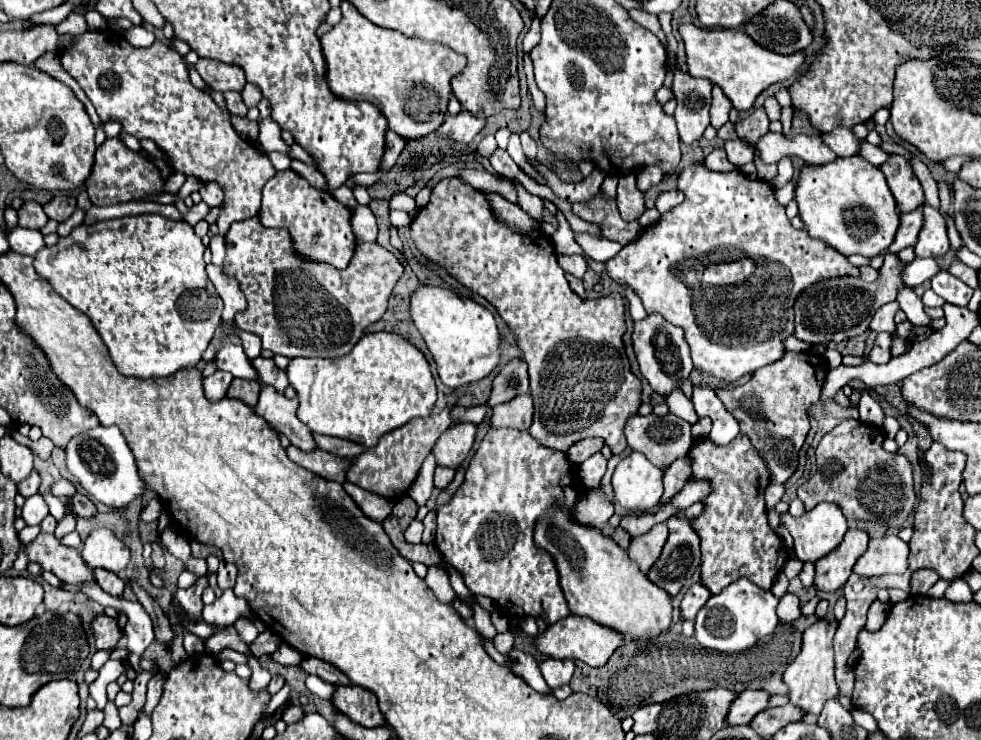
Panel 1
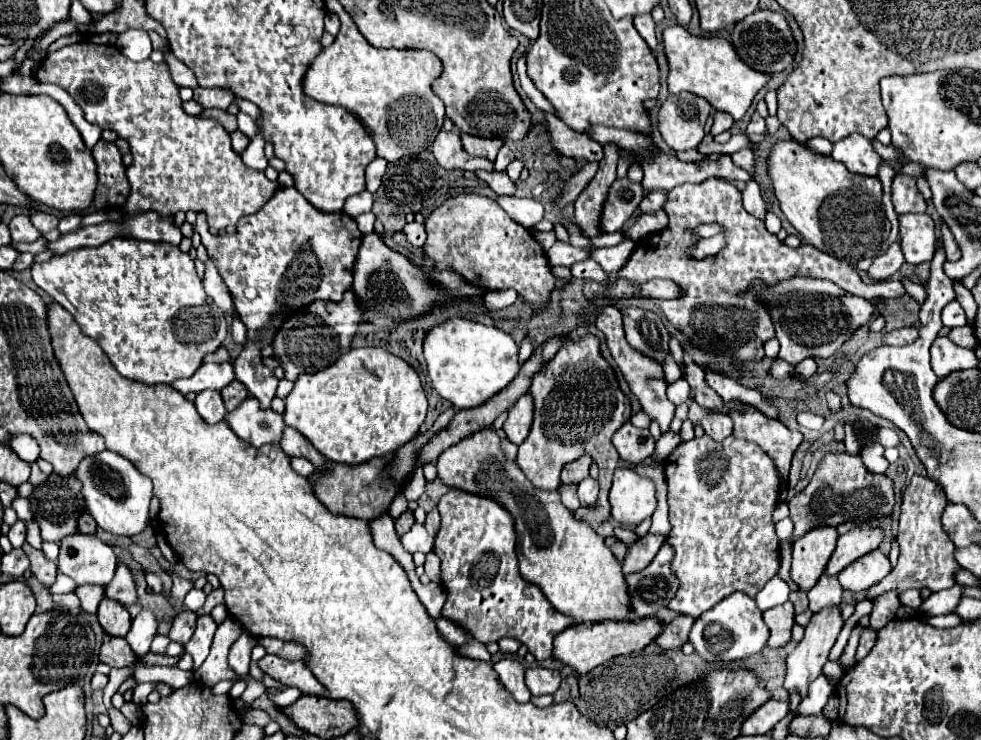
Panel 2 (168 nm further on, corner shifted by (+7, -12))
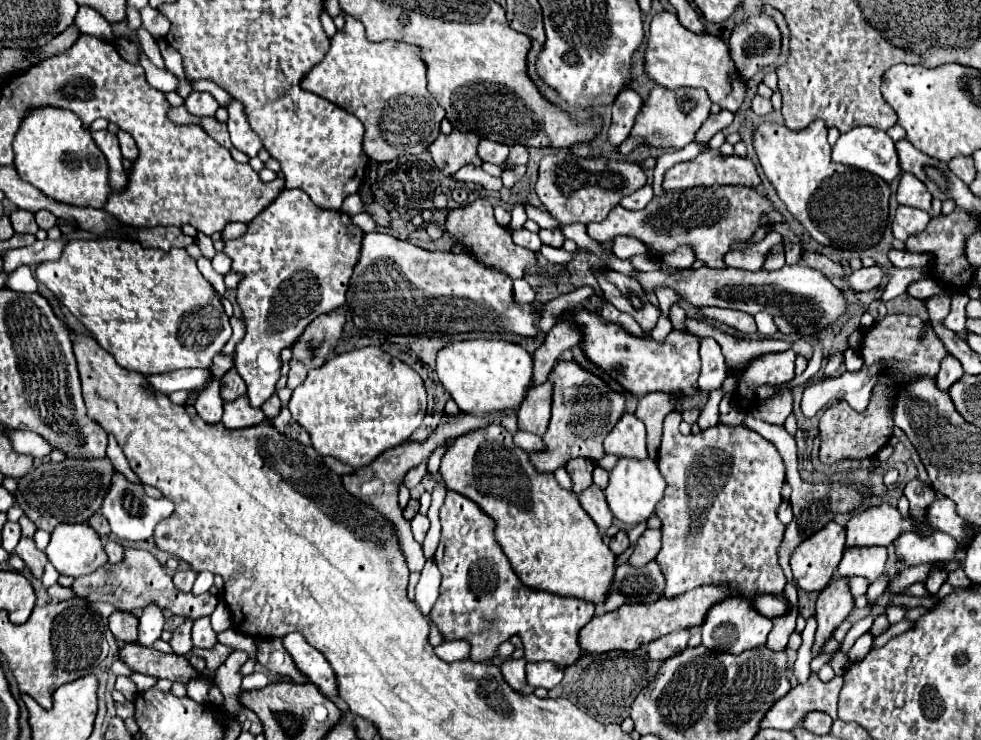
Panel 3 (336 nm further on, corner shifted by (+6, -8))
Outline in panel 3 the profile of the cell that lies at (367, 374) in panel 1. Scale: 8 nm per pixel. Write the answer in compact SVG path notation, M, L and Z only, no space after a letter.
M378 347L340 353L308 373L288 403L292 417L310 433L320 455L332 455L352 469L370 465L386 449L402 445L426 415L426 389L420 375Z

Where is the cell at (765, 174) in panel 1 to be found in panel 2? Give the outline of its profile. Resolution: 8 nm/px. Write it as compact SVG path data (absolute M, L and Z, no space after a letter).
M739 149L737 153L731 155L732 161L735 161L739 167L747 169L753 175L753 151L751 149Z

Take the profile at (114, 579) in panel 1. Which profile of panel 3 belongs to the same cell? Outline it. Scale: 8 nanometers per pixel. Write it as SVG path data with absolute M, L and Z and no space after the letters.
M114 611L108 617L108 627L120 643L134 643L138 637L138 619L132 613Z

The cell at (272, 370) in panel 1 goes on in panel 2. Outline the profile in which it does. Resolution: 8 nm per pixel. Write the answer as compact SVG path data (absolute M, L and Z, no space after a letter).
M279 187L257 213L241 217L239 229L233 237L213 237L208 231L203 213L197 215L197 233L201 235L201 243L207 249L209 259L215 261L219 275L229 287L235 311L247 329L245 347L233 361L235 379L247 387L249 395L259 401L261 409L269 409L279 381L275 373L261 363L261 345L271 345L283 321L287 321L291 313L305 309L311 301L339 303L343 299L343 293L351 287L351 271L363 233L357 229L353 217L345 213L319 213L319 209L311 207L311 203L293 187Z

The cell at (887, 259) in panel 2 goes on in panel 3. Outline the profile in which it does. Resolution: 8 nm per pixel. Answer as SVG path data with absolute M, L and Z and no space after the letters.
M872 265L872 267L862 267L862 269L854 271L846 281L848 281L850 289L862 293L862 291L870 291L870 289L878 287L882 277L884 277L884 267Z

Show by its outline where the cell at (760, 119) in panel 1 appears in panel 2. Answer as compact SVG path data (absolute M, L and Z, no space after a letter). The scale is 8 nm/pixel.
M755 111L753 115L751 115L751 121L749 121L749 127L747 127L747 135L751 135L751 133L765 133L767 129L765 129L765 119Z

